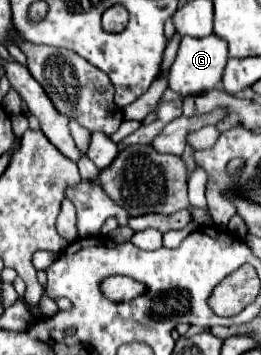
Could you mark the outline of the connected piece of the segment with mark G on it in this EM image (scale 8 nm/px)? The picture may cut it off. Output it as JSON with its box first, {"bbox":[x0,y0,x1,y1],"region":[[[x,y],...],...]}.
{"bbox":[170,34,228,96],"region":[[[216,34],[206,38],[192,38],[184,36],[180,42],[178,56],[170,68],[170,88],[180,96],[196,96],[208,92],[210,88],[218,88],[222,84],[222,72],[228,62],[228,44]]]}

